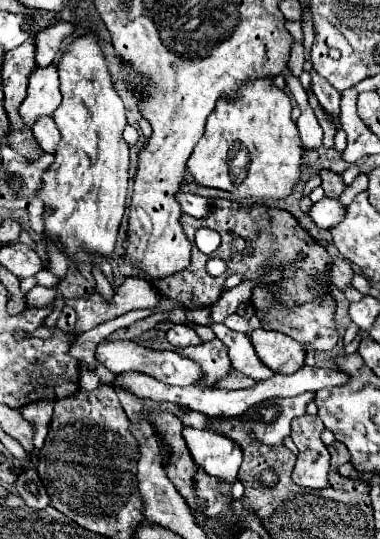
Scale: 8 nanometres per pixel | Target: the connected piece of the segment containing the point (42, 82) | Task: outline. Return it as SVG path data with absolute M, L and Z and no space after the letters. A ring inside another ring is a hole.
M55 66L37 68L29 76L27 86L27 98L23 100L19 114L27 126L33 126L33 122L45 114L51 116L53 110L61 104L61 92L59 92L59 76Z

